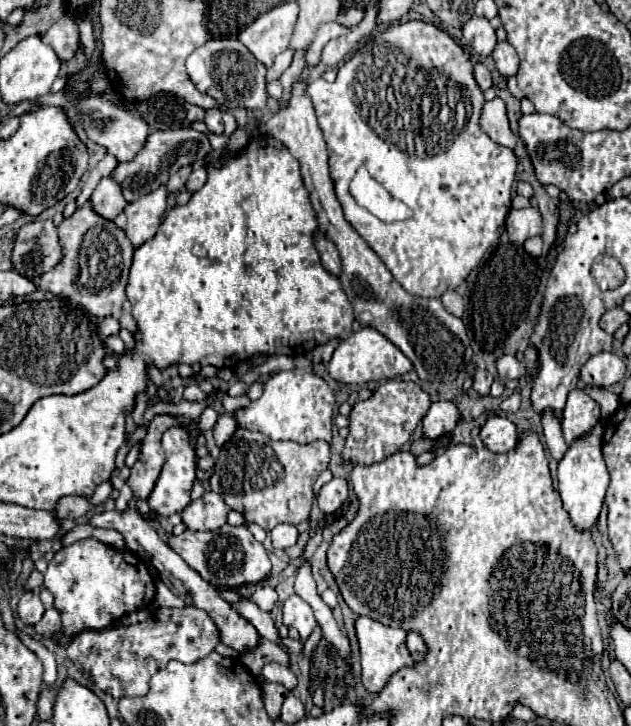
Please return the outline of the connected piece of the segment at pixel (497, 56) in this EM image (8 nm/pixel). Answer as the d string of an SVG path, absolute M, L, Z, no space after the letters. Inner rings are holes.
M498 41L492 57L494 57L496 69L500 71L500 75L504 75L504 77L516 75L516 71L518 71L518 55L516 55L516 49L512 49L512 45L508 41Z

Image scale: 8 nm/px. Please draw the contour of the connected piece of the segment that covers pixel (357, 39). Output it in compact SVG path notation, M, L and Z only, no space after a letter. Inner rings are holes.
M374 1L368 9L366 9L366 15L359 25L350 29L348 35L342 35L342 37L336 37L332 41L328 41L324 45L324 51L322 51L322 63L326 67L336 67L340 65L352 51L356 51L356 47L369 37L376 27L376 19L380 11L380 1Z

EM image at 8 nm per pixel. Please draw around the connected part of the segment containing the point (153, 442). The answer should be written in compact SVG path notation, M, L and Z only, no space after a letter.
M156 415L148 427L146 437L140 443L140 455L138 461L132 467L132 475L128 477L128 485L134 493L134 497L146 499L160 475L160 469L164 465L164 449L160 445L162 433L170 427L182 425L188 429L186 423L180 423L174 415Z

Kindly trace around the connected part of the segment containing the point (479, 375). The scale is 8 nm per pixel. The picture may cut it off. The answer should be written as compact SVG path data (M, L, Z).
M476 369L476 375L474 375L474 389L476 389L480 395L488 395L488 393L490 393L492 381L494 381L494 377L492 377L486 369Z

